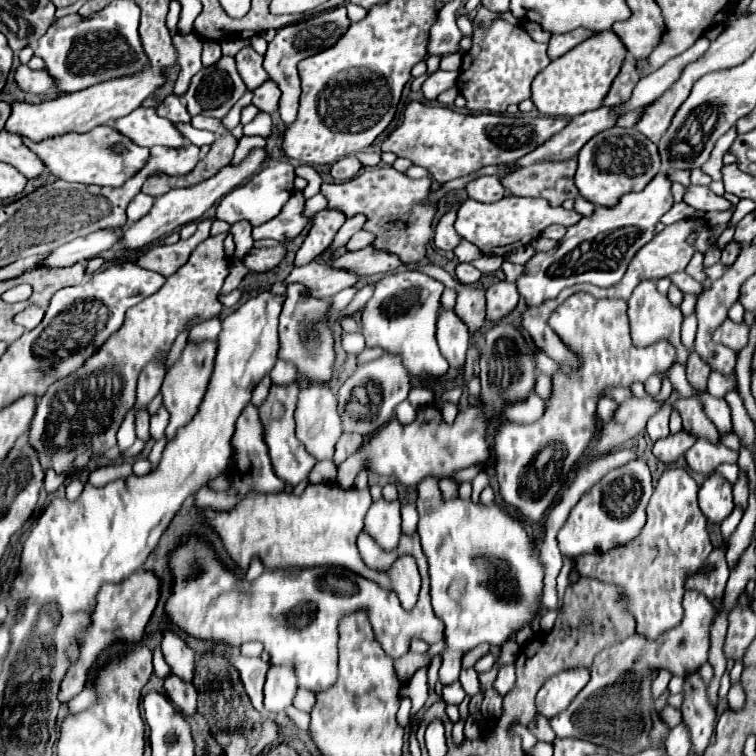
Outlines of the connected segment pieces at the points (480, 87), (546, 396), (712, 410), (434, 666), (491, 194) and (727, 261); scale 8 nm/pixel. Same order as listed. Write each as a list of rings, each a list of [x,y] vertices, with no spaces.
[[[495,20],[489,28],[475,26],[473,46],[463,56],[459,90],[467,98],[467,108],[473,112],[505,112],[509,104],[519,104],[531,96],[533,78],[551,62],[547,44],[537,44],[521,26]]]
[[[539,376],[537,378],[537,384],[535,384],[535,392],[543,400],[551,400],[551,396],[553,396],[553,380],[551,378],[545,378],[545,376]]]
[[[703,394],[701,402],[705,402],[705,412],[709,412],[719,430],[731,430],[731,412],[723,398],[713,398],[711,394]]]
[[[437,654],[433,657],[433,660],[431,662],[431,665],[428,669],[428,686],[429,686],[429,692],[431,692],[436,682],[438,681],[438,670],[442,663],[442,654]]]
[[[497,176],[475,178],[465,186],[465,192],[469,198],[473,198],[477,202],[495,202],[505,196],[505,188],[501,186]]]
[[[731,242],[731,244],[723,250],[723,254],[721,254],[721,264],[723,264],[723,266],[731,266],[731,264],[735,262],[737,254],[739,254],[739,244]]]

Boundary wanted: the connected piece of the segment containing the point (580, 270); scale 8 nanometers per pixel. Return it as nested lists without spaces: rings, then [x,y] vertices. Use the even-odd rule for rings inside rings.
[[[657,174],[641,192],[623,194],[615,206],[595,206],[591,216],[581,218],[577,224],[567,228],[567,234],[561,238],[561,242],[553,250],[537,252],[535,256],[531,256],[531,260],[525,264],[523,274],[516,281],[520,296],[525,299],[528,306],[539,306],[541,302],[545,302],[549,298],[557,298],[563,288],[569,288],[579,282],[597,284],[601,288],[619,284],[627,272],[631,258],[637,254],[637,250],[641,246],[645,246],[655,236],[655,232],[653,232],[655,224],[673,206],[673,196],[671,196],[669,188],[671,188],[671,182],[665,178],[665,174]]]

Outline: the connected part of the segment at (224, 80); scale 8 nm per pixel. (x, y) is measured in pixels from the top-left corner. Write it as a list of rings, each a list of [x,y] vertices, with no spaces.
[[[223,56],[215,66],[203,68],[199,74],[195,74],[191,78],[189,90],[185,92],[183,98],[185,98],[187,110],[191,116],[201,114],[201,116],[211,116],[211,118],[223,118],[231,110],[231,106],[245,94],[245,90],[247,90],[247,86],[241,80],[241,76],[237,74],[235,58]]]

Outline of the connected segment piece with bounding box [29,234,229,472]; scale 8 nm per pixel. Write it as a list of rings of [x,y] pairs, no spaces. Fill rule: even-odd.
[[[219,234],[201,242],[185,266],[169,276],[159,292],[129,308],[123,326],[113,332],[101,350],[97,350],[97,354],[93,354],[93,358],[73,374],[77,382],[75,386],[67,386],[65,376],[51,384],[45,396],[39,398],[37,412],[29,428],[29,444],[41,454],[43,468],[63,472],[71,466],[73,458],[87,448],[93,448],[97,456],[113,448],[117,444],[115,434],[125,414],[135,404],[137,376],[143,366],[159,354],[167,354],[173,340],[187,324],[199,324],[223,310],[217,300],[229,274],[229,258],[223,250],[223,240],[225,234]],[[61,422],[65,422],[65,426],[61,426]]]

